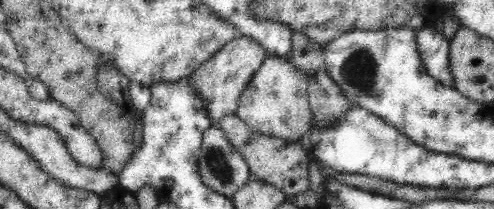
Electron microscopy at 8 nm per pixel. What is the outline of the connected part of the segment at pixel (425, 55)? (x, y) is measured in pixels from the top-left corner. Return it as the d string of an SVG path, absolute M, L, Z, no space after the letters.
M429 27L420 29L417 32L416 40L421 61L427 73L440 84L454 89L448 60L450 40L442 36L442 33L436 29Z

